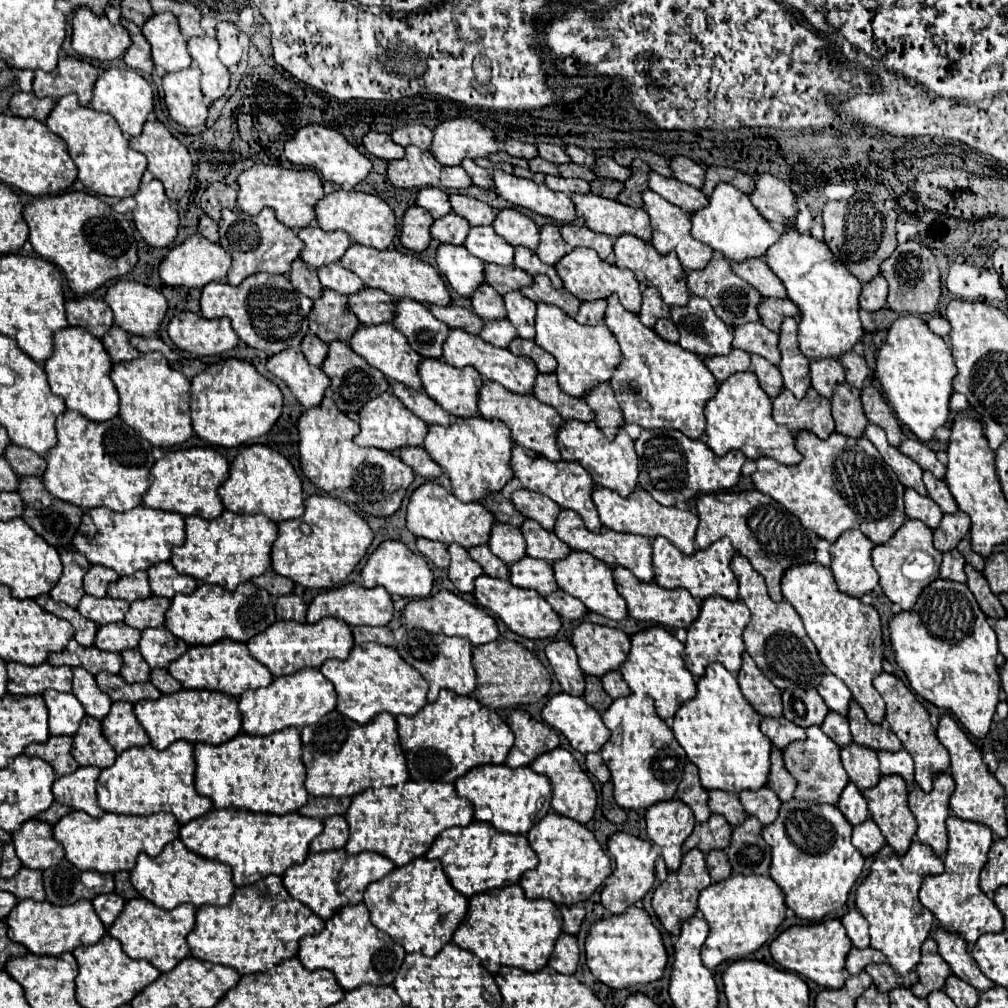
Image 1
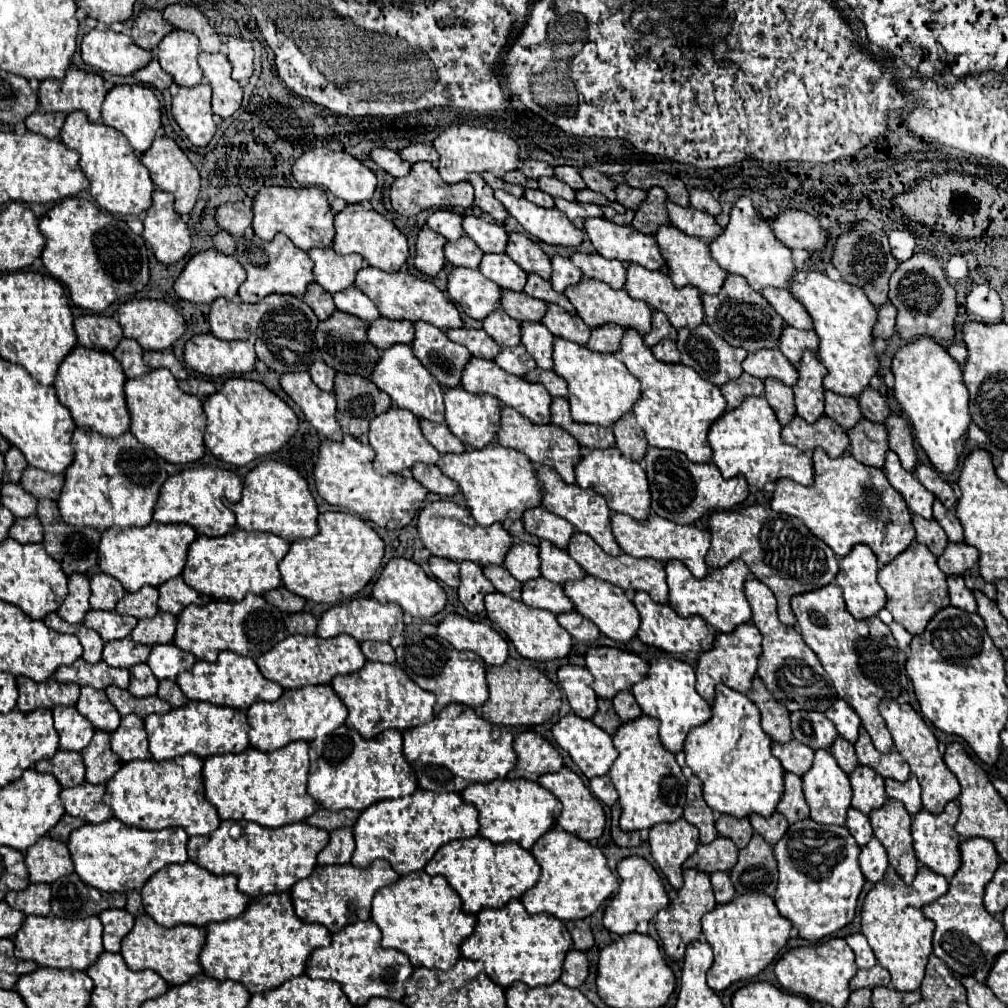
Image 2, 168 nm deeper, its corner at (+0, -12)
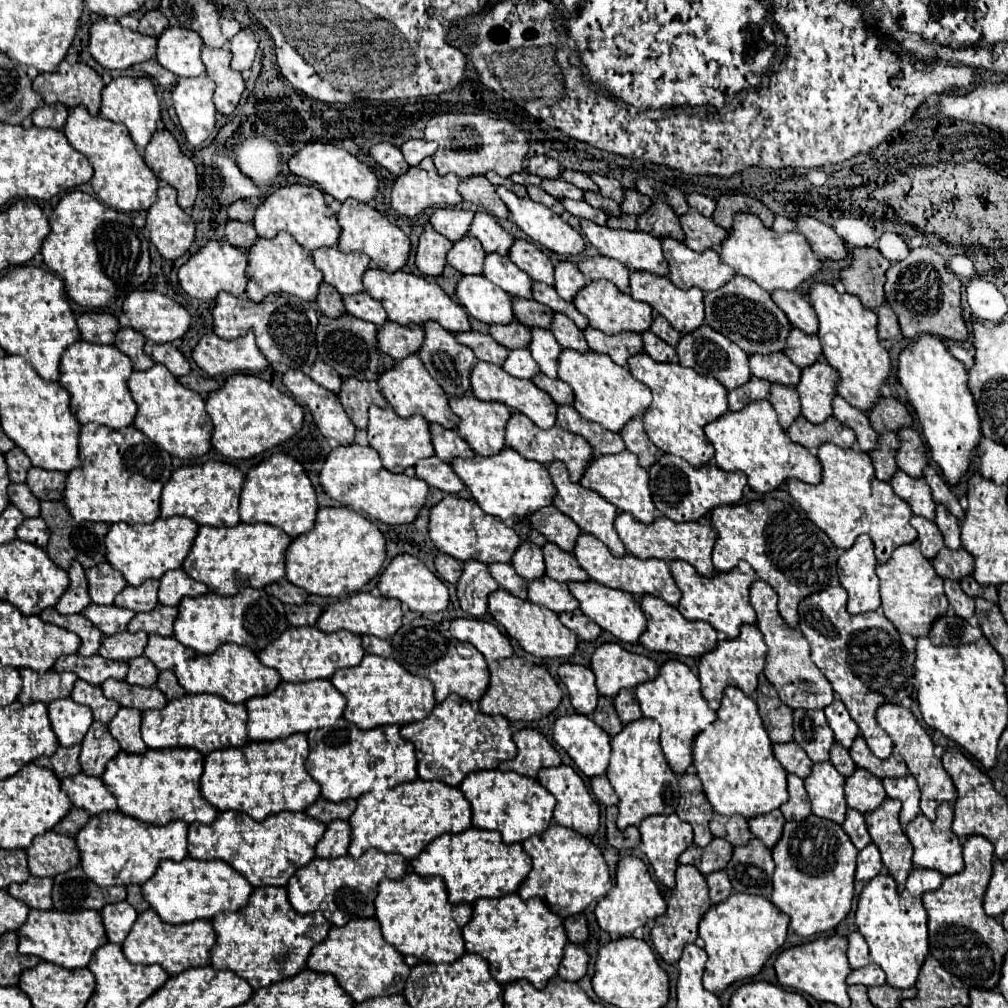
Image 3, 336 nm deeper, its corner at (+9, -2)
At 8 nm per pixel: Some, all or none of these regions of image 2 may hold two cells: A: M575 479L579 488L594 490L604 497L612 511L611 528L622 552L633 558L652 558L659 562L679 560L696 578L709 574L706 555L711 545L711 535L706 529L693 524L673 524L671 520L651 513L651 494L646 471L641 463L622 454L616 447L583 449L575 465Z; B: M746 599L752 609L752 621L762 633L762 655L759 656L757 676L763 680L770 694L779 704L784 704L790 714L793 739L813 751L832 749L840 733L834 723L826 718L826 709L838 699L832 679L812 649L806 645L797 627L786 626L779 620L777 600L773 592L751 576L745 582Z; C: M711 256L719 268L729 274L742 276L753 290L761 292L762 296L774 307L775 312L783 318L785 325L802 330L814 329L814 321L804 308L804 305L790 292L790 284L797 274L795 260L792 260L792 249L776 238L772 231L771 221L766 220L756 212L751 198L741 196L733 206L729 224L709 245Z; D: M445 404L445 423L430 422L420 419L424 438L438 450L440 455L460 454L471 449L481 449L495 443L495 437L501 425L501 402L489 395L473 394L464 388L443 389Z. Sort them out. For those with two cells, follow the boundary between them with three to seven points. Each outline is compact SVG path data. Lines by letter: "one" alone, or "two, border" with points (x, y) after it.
A: two, border (613, 513), (625, 513), (641, 520), (647, 519), (651, 513)
B: two, border (790, 712), (813, 710), (824, 713)
C: two, border (789, 289), (766, 287), (761, 291)
D: two, border (445, 423), (456, 436), (467, 448)

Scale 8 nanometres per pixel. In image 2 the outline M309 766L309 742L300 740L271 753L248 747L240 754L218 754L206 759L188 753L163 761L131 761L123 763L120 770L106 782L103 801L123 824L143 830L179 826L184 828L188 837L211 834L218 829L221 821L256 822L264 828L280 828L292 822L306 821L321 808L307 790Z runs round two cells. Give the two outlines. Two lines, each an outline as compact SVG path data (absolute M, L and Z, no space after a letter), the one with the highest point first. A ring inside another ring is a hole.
M290 742L271 753L248 747L240 754L218 754L203 759L203 762L206 800L215 806L221 821L256 822L273 829L306 821L321 808L307 790L309 742Z
M184 754L170 760L131 761L106 782L103 801L111 808L115 818L128 826L143 830L162 830L179 826L188 837L211 834L221 823L214 805L205 796L203 785L203 759Z

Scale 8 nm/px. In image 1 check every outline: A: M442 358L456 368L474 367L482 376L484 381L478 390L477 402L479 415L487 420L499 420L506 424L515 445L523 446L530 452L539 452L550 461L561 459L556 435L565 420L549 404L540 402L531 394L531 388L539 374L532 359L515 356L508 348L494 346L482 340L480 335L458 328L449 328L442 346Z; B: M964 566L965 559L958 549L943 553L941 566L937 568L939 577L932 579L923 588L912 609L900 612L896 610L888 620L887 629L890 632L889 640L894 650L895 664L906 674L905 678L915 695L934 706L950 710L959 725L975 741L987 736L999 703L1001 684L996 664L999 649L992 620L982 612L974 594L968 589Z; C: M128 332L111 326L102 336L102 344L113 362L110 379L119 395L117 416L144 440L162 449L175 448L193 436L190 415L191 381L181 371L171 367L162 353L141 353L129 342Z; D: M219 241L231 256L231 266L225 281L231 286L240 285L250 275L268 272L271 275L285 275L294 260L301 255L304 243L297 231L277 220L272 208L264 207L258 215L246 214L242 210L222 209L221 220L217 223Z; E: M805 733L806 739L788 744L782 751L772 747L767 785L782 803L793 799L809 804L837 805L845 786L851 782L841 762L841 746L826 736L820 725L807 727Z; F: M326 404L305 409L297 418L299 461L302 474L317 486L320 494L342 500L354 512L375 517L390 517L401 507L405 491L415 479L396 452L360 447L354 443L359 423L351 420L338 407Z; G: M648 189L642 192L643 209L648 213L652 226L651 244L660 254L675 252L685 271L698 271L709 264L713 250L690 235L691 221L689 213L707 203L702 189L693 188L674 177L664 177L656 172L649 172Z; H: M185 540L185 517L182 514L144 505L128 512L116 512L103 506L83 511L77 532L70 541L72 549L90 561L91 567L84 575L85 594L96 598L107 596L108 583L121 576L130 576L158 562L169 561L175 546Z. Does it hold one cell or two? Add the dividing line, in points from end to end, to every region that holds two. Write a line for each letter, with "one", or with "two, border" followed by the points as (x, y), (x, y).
A: two, border (484, 380), (495, 381), (510, 391), (516, 391), (519, 394), (530, 393)
B: two, border (939, 577), (952, 579), (965, 583)
C: two, border (140, 352), (132, 359), (113, 363)
D: one
E: two, border (781, 751), (784, 767), (795, 780), (793, 798)
F: one
G: two, border (648, 189), (652, 189), (688, 213)
H: two, border (91, 565), (99, 564), (110, 567), (118, 577)

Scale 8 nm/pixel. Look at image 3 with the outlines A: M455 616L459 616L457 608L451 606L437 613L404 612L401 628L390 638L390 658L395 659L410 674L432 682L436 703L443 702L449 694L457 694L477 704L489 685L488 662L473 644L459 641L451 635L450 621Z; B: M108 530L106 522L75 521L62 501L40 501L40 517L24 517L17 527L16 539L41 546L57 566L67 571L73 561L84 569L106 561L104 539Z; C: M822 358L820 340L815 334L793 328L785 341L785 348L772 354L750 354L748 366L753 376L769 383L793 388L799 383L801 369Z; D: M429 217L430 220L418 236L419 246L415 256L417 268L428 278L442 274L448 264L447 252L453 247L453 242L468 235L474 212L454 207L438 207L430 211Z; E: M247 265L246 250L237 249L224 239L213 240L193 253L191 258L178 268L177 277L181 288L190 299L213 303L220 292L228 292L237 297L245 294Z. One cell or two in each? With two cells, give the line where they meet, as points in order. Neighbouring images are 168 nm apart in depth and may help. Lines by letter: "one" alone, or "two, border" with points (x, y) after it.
A: one
B: two, border (39, 517), (49, 531), (45, 548)
C: two, border (782, 350), (796, 365), (802, 368)
D: two, border (427, 224), (440, 233), (452, 242)
E: one

